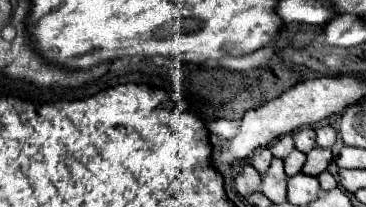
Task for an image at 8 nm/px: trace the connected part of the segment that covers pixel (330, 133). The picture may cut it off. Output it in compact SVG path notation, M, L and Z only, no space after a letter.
M331 126L317 128L317 144L321 148L331 148L335 144L335 138L337 138L337 132Z

